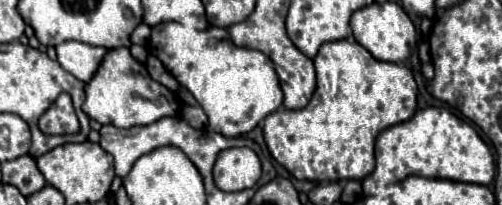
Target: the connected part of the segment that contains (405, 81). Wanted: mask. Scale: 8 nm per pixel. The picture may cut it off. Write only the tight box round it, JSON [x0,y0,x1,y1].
[263,39,417,183]

